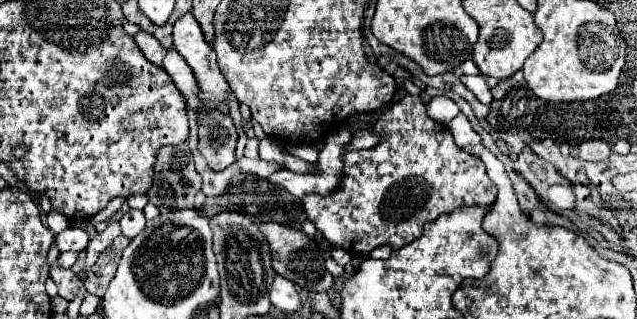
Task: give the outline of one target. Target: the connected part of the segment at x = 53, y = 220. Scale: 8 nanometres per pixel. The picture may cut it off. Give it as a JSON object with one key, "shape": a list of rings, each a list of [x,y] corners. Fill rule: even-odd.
{"shape":[[[51,207],[51,211],[49,211],[49,215],[47,215],[47,223],[49,223],[49,229],[51,229],[55,235],[69,227],[67,217],[65,217],[59,209],[53,209],[53,207]]]}

